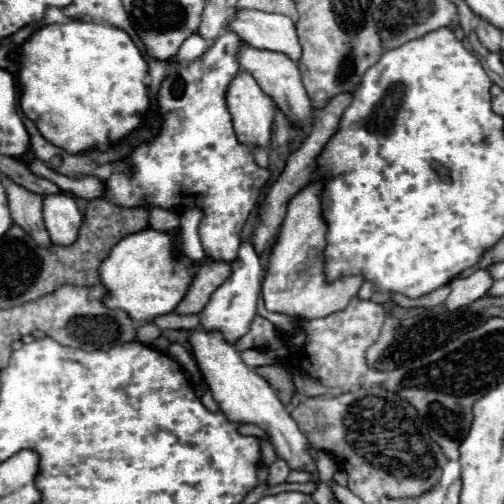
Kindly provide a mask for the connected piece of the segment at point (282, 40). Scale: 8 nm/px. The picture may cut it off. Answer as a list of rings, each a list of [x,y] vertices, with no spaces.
[[[240,11],[228,29],[238,33],[238,37],[254,49],[284,53],[292,61],[300,61],[302,57],[296,25],[284,15]]]

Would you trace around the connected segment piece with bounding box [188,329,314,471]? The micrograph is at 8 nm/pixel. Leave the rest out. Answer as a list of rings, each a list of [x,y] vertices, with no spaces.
[[[204,329],[192,331],[188,337],[188,343],[192,345],[194,359],[214,395],[214,399],[220,403],[220,409],[226,413],[226,417],[230,417],[232,421],[238,421],[238,423],[254,423],[254,425],[262,427],[268,433],[270,443],[274,445],[278,457],[286,459],[290,469],[314,471],[314,461],[308,453],[308,439],[300,433],[296,421],[290,417],[286,407],[280,403],[280,399],[276,397],[276,393],[268,385],[268,381],[258,377],[254,373],[254,369],[244,365],[238,351],[234,349],[234,345],[230,345],[220,331],[204,331]]]

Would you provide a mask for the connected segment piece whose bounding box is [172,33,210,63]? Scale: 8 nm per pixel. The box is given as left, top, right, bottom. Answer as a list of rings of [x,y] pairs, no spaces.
[[[192,33],[180,47],[180,51],[176,53],[176,57],[172,57],[172,61],[178,61],[178,63],[192,63],[196,57],[200,57],[206,49],[208,49],[208,41],[198,35],[198,33]]]

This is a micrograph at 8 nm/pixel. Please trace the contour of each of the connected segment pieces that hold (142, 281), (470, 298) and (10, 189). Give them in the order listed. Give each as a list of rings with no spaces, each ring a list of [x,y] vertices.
[[[146,227],[124,237],[98,271],[102,285],[108,289],[104,305],[122,309],[136,321],[152,321],[156,315],[172,313],[194,279],[194,263],[180,249],[180,229],[158,231]]]
[[[478,269],[476,273],[472,273],[470,277],[456,277],[450,281],[450,295],[446,299],[446,309],[454,311],[460,307],[466,307],[470,303],[474,303],[476,299],[484,297],[490,287],[492,287],[494,279],[490,275],[488,269]]]
[[[4,177],[4,187],[8,193],[8,205],[14,225],[22,227],[40,247],[50,249],[52,241],[42,219],[42,197],[12,183],[8,177]]]

